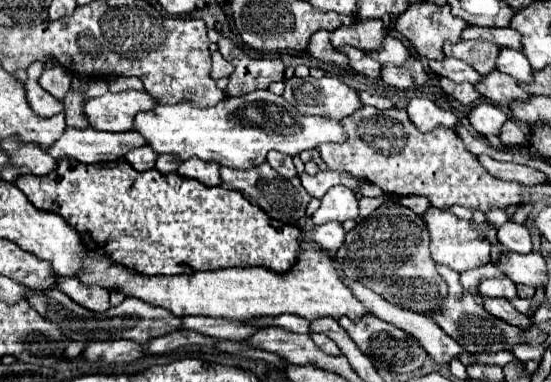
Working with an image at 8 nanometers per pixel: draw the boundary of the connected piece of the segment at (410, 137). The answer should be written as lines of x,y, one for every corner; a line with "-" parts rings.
363,107
359,113
345,117
341,125
347,129
349,139
339,145
327,143
319,147
321,159
333,171
345,171
357,179
375,183
383,193
429,197
431,207
437,209
461,205
485,213
489,209
521,205
521,185
487,173
477,157
465,149
461,137
451,129
437,127
433,133
425,135
415,129
407,111
379,111
375,107

